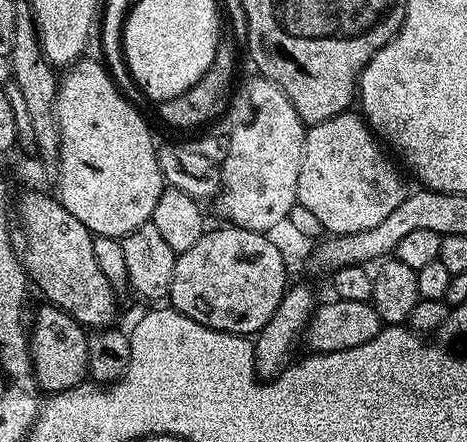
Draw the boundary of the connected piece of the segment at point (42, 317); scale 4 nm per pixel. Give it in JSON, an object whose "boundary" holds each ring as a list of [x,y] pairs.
{"boundary":[[[44,303],[36,313],[36,322],[30,325],[30,348],[36,384],[45,394],[61,393],[75,385],[85,384],[88,377],[88,333],[85,326],[78,324],[68,313],[51,303]]]}

